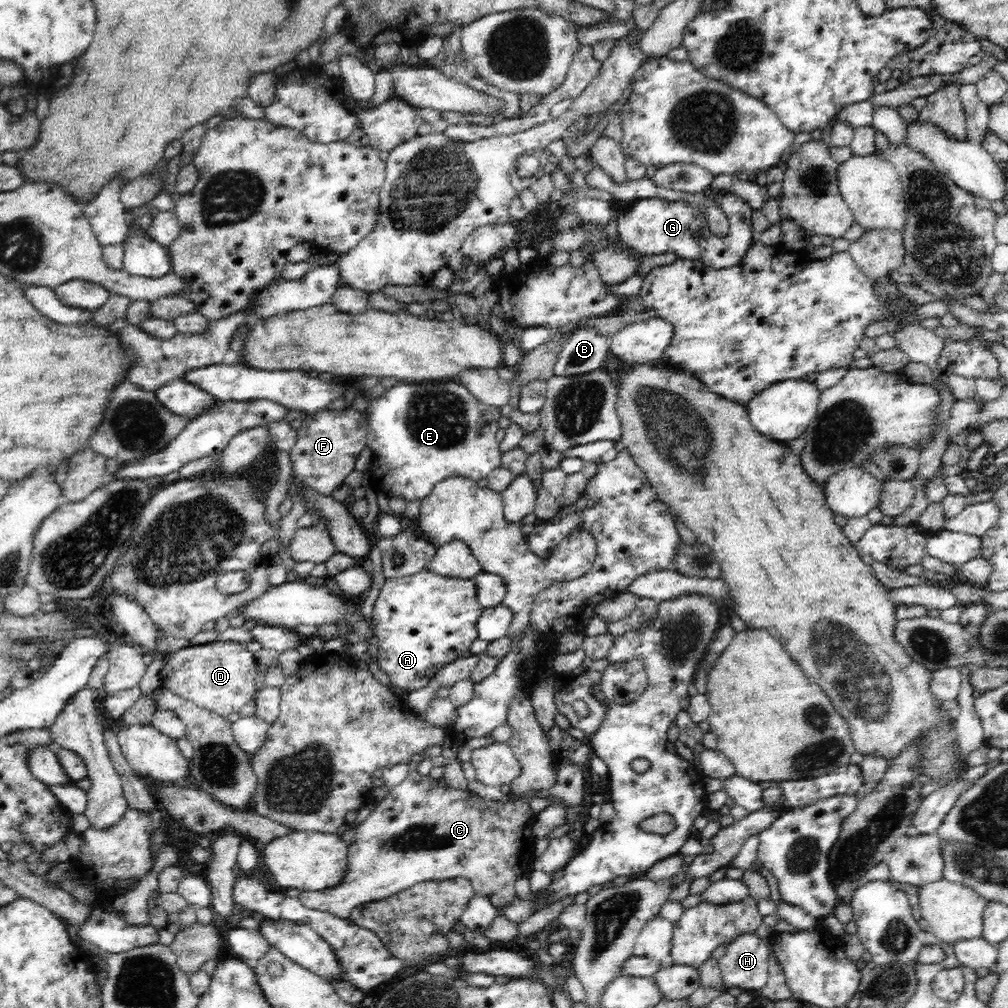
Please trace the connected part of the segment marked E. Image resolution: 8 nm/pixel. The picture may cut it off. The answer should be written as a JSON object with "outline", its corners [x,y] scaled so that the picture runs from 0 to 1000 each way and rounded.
{"outline":[[[453,377],[440,379],[442,381],[395,381],[377,394],[364,392],[364,444],[369,447],[366,482],[374,490],[383,490],[387,495],[399,494],[404,498],[420,496],[438,476],[462,472],[476,477],[497,462],[496,438],[492,435],[496,404],[476,399]]]}

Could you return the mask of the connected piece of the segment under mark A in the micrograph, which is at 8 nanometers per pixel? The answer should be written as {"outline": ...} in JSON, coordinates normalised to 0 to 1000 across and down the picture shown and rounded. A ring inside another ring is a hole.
{"outline":[[[426,565],[399,573],[383,575],[372,596],[367,620],[369,632],[375,632],[376,649],[374,658],[389,678],[402,687],[415,687],[442,659],[465,649],[468,638],[475,633],[472,623],[476,608],[480,605],[472,593],[470,574],[453,574],[449,571],[437,571]]]}

